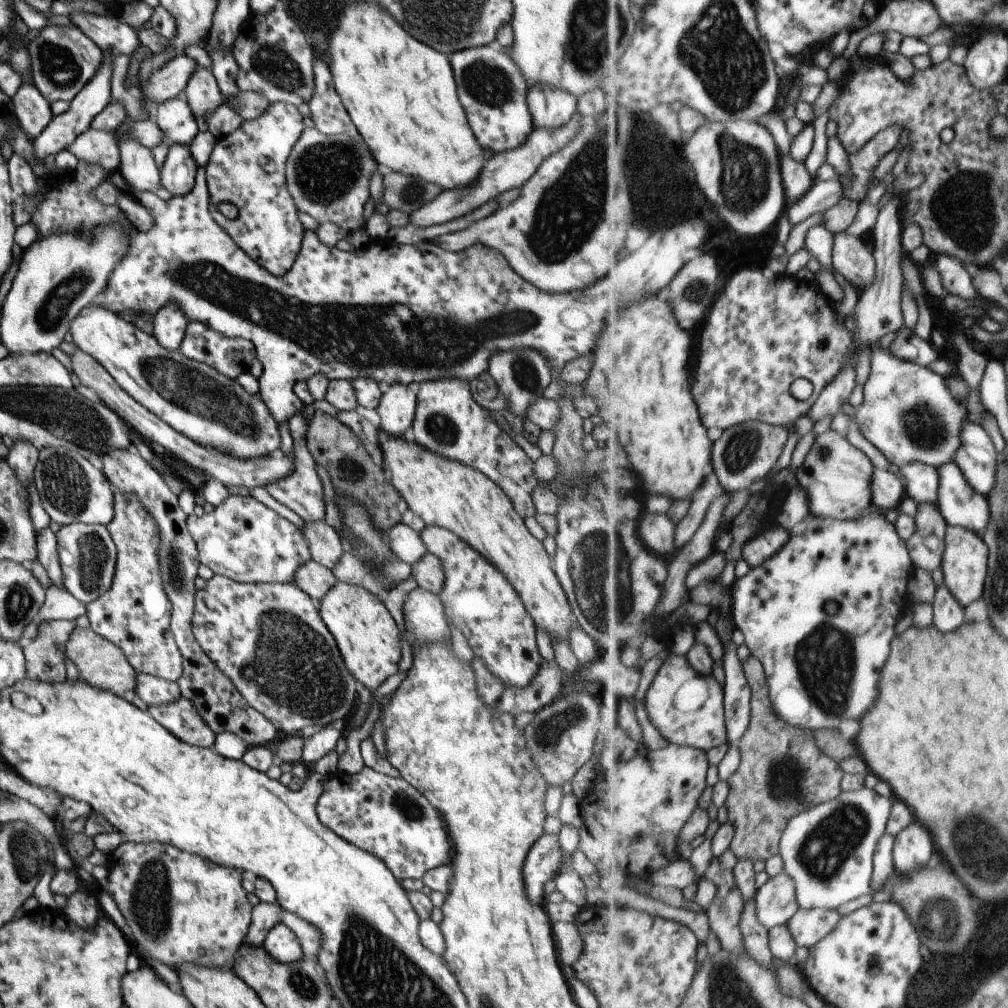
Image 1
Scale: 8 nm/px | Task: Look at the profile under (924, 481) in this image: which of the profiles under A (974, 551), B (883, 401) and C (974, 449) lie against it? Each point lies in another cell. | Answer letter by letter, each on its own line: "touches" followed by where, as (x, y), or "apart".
A: apart
B: touches (918, 461)
C: apart

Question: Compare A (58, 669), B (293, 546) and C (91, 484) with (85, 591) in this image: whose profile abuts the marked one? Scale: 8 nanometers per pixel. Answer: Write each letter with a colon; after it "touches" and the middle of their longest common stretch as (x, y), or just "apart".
A: apart
B: apart
C: touches (83, 522)

